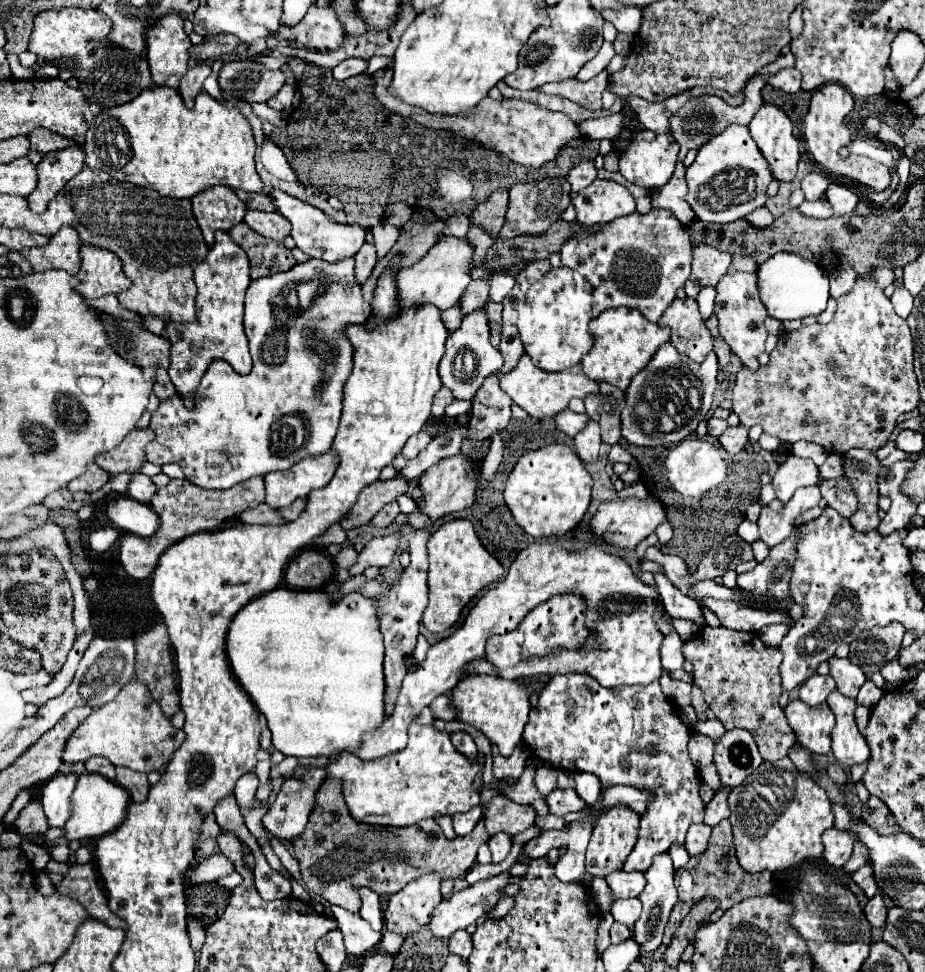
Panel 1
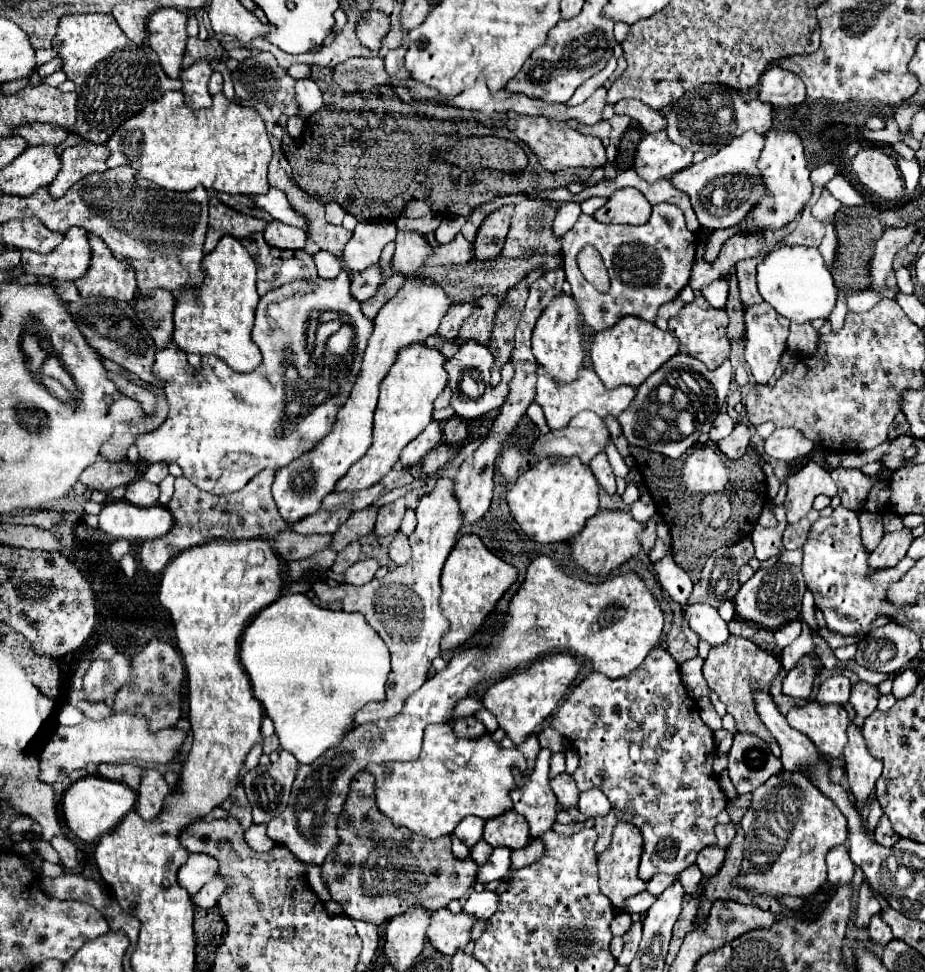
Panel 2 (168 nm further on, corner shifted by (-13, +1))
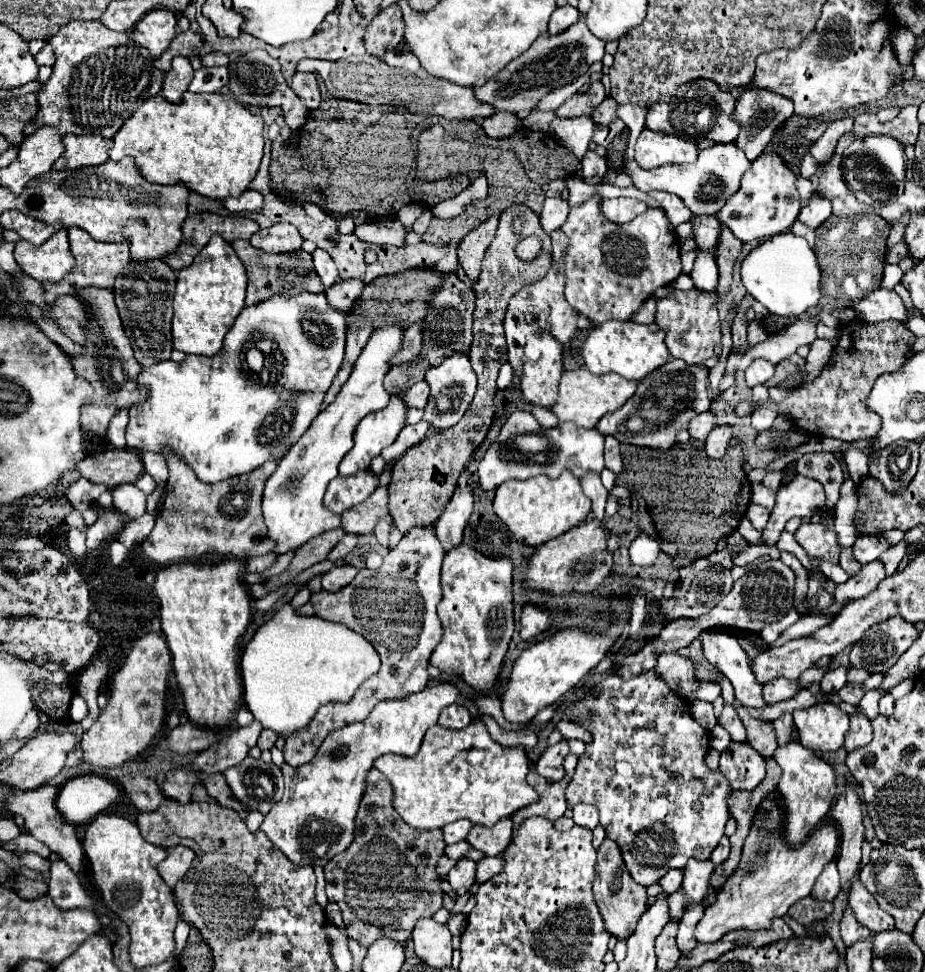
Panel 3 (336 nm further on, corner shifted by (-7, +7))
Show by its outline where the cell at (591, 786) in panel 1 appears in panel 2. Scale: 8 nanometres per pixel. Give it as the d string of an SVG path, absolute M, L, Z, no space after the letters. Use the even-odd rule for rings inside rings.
M592 787L592 789L580 793L578 809L582 811L582 815L594 817L594 815L606 815L612 809L612 805L608 803L608 797L602 795L602 791L598 787Z

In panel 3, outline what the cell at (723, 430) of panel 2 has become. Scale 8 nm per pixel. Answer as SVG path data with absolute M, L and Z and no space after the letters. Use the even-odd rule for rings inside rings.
M708 411L708 413L700 413L696 415L694 419L690 419L690 425L688 425L688 433L692 439L696 441L704 441L706 435L710 433L710 429L714 429L714 413Z

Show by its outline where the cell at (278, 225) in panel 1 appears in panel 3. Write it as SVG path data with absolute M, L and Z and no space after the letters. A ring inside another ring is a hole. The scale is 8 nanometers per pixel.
M278 223L254 233L250 243L266 253L292 253L302 247L304 239L298 233L298 229L294 229L294 225Z

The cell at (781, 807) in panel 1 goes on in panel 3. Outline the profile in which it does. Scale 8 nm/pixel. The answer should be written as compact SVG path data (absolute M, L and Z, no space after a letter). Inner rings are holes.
M770 799L770 803L766 805L768 805L766 823L762 817L762 825L758 829L750 829L742 849L738 871L734 871L726 879L718 895L718 901L704 911L704 917L700 919L694 931L694 939L698 943L714 943L726 933L738 929L746 931L770 929L772 919L784 917L796 901L810 895L826 861L834 861L836 857L838 835L832 823L820 825L802 845L790 847L784 841L784 829L782 829L784 811L780 803Z

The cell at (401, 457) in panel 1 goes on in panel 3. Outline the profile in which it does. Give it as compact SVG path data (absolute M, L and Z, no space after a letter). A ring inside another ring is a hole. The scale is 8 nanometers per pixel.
M420 421L416 425L408 425L402 429L402 433L396 437L394 445L386 447L380 455L386 459L386 461L394 461L398 457L402 457L406 453L406 449L410 449L412 445L418 445L418 441L422 441L428 433L430 425L426 425L426 421Z

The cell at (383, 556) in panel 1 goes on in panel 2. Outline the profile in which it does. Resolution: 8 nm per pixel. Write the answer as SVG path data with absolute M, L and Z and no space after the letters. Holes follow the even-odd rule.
M360 559L346 571L346 583L364 585L364 583L372 581L378 567L380 567L378 559Z

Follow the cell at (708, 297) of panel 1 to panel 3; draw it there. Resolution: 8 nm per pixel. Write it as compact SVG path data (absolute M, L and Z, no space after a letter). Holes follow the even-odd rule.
M698 251L690 277L692 277L692 281L694 281L694 285L698 289L716 291L716 285L718 285L718 265L716 265L714 255L708 253L708 251Z

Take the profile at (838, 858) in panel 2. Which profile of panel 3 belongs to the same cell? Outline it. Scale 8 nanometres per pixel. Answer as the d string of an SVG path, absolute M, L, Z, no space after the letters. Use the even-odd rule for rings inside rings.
M830 861L824 867L822 875L818 877L810 897L816 899L816 901L834 901L838 891L840 891L840 875L838 875L838 869L836 869L836 861Z

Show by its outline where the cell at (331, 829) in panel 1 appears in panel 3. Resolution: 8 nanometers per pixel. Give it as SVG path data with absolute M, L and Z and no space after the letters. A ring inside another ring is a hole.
M372 767L368 773L368 787L356 817L354 843L324 867L326 895L330 901L336 901L340 905L348 939L358 941L362 947L370 947L382 935L388 935L390 939L398 939L402 943L408 941L416 921L420 917L432 917L442 907L444 893L440 891L440 877L434 869L440 855L444 855L444 845L446 843L440 829L420 831L402 821L392 805L390 781L386 781L386 777L382 777L382 773Z

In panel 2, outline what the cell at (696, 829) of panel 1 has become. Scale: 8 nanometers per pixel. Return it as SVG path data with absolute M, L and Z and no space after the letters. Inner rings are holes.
M718 845L716 847L706 847L704 851L700 851L700 855L696 859L696 865L700 867L700 871L704 875L714 875L722 867L724 855L726 855L726 851L722 847L718 847Z

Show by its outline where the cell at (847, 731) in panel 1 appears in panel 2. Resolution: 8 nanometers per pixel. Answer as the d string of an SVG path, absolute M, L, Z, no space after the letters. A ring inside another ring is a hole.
M854 723L848 725L848 745L844 749L844 761L846 777L858 807L874 793L874 783L882 773L882 763L874 759L874 755L868 751L862 729L856 727Z

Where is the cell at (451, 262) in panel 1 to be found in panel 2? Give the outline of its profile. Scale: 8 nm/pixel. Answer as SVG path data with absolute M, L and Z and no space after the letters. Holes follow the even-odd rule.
M412 275L406 279L404 287L398 289L398 293L378 311L374 319L374 333L368 341L360 375L346 405L338 411L334 429L318 443L318 447L314 447L310 453L302 455L300 459L292 461L288 467L282 467L276 473L276 479L272 483L272 495L286 523L316 513L324 495L332 493L336 481L344 477L360 457L364 457L364 453L372 445L372 419L378 403L378 385L386 377L392 361L396 359L396 353L414 341L426 341L428 335L438 329L442 317L450 307L452 299L444 295L444 289L440 289L438 283Z

